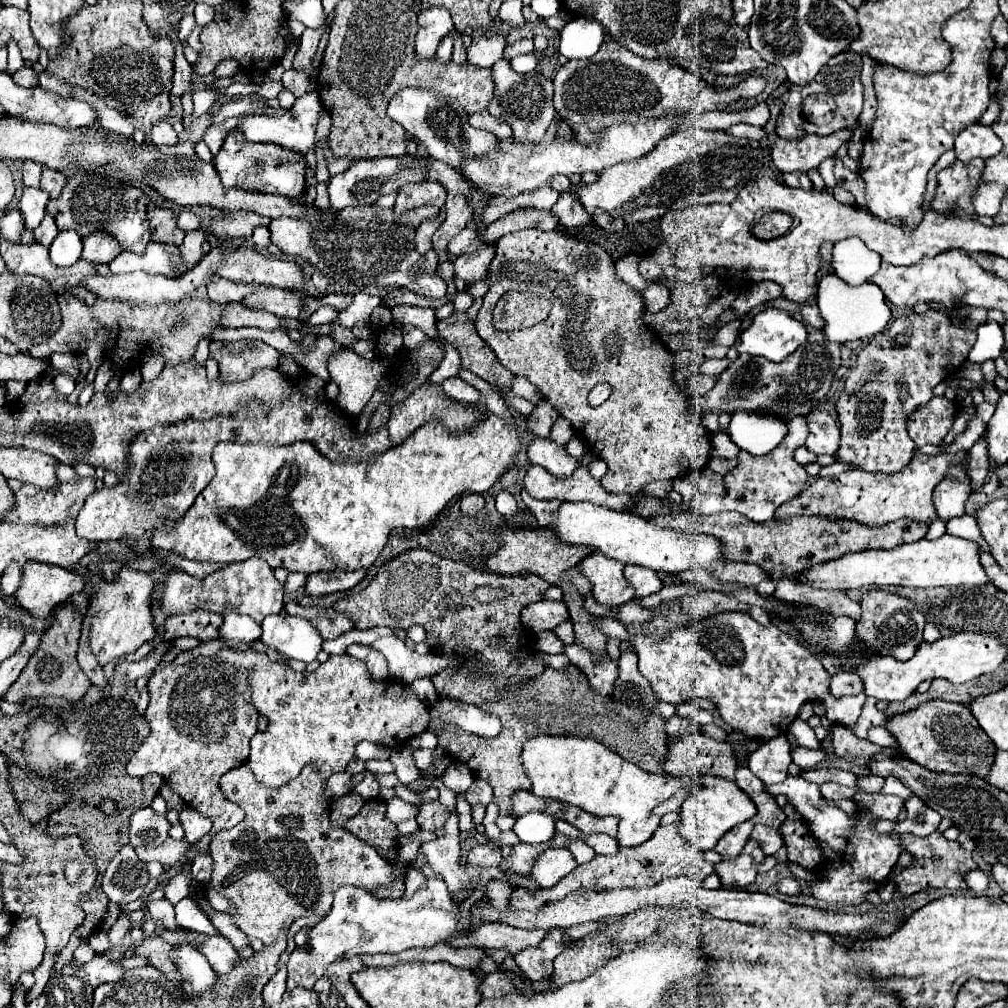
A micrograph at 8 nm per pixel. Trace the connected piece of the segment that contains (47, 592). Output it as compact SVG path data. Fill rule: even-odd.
M31 561L25 563L21 585L13 597L21 609L39 621L45 621L55 605L81 593L83 587L85 579L73 575L69 569Z

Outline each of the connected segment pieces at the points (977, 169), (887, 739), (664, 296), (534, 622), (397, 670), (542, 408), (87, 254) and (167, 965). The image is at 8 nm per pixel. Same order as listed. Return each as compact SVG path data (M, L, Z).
M973 159L969 163L955 161L953 165L939 171L937 189L935 189L935 195L931 199L931 209L937 211L937 213L945 213L945 211L953 209L953 205L961 205L961 209L969 209L969 213L973 213L973 217L975 217L971 197L973 197L973 191L977 187L977 183L981 181L981 171L983 171L983 159Z
M873 727L869 731L869 741L879 745L879 747L887 747L887 749L895 749L899 751L899 745L897 745L897 739L885 729L885 727Z
M651 281L643 289L643 299L645 299L645 309L649 313L659 313L669 303L669 289L661 281Z
M535 601L521 611L521 621L525 629L539 633L547 629L555 629L559 621L565 621L569 617L569 611L563 601Z
M395 635L383 637L375 641L371 647L375 647L385 655L385 659L389 661L389 677L401 683L413 683L415 679L421 677L433 677L451 663L449 655L441 655L441 653L419 655Z
M541 399L535 407L535 411L529 417L529 427L527 429L535 437L549 437L549 429L555 423L557 417L559 417L559 413L555 411L555 407L549 401Z
M93 233L83 239L81 259L95 265L109 265L121 251L123 249L117 245L117 239L109 237L109 233Z
M145 937L133 949L133 953L139 957L145 957L149 965L153 965L155 969L161 969L161 973L165 977L171 977L175 981L177 969L173 969L173 963L169 961L169 949L171 949L171 945L163 943L159 937Z

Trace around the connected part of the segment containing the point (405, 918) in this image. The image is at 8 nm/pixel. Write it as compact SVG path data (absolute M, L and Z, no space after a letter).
M427 879L427 885L419 889L411 899L379 899L359 887L341 887L335 893L333 907L325 919L321 919L307 935L305 945L295 947L287 961L287 989L313 987L323 977L325 967L333 961L361 955L361 953L401 953L411 947L433 947L447 943L453 937L467 935L471 928L459 927L461 915L457 905L449 901L445 881Z

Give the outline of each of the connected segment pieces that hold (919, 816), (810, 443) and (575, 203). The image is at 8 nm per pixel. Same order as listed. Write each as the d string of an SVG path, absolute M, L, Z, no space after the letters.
M915 797L905 801L905 807L907 807L907 819L897 823L893 829L899 835L901 833L913 833L917 837L927 837L941 823L941 815L933 813L933 809L921 805L921 801L917 801Z
M813 411L807 417L809 437L805 447L809 447L815 455L835 455L839 449L839 427L837 421L827 411Z
M571 185L567 191L561 193L559 201L553 205L553 213L559 217L559 225L561 227L583 227L591 221L589 213L585 211L585 207L579 203L579 199L575 197L575 189L581 185Z

